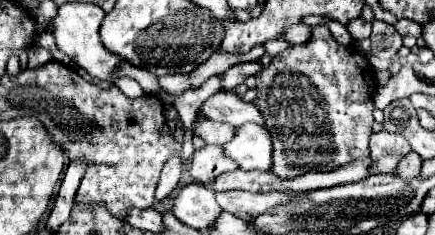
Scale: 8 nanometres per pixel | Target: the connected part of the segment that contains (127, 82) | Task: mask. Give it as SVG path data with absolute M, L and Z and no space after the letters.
M120 77L120 79L114 81L114 85L120 87L120 89L122 89L128 97L132 97L132 99L134 99L134 97L140 97L140 95L144 93L142 87L140 87L134 79L130 79L130 77Z

